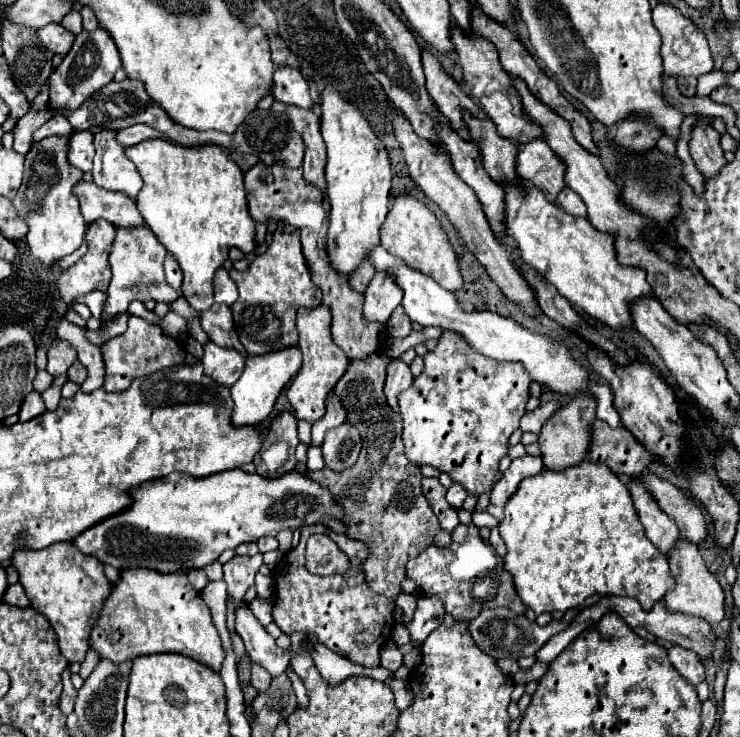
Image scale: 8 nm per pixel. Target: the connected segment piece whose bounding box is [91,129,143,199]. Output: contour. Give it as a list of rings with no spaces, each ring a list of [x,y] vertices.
[[[115,131],[95,133],[95,159],[93,159],[93,183],[109,191],[119,191],[131,199],[143,187],[139,171],[125,157],[125,147],[115,141]]]

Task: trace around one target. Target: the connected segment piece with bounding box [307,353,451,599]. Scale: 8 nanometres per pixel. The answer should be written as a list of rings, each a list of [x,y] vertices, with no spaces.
[[[373,353],[367,359],[355,359],[333,387],[333,393],[341,399],[341,405],[347,407],[347,421],[359,429],[363,439],[363,449],[357,463],[341,473],[307,471],[307,475],[323,487],[329,487],[333,497],[343,505],[347,535],[367,543],[371,557],[365,563],[365,577],[373,591],[395,599],[401,593],[401,581],[405,579],[405,563],[429,545],[449,545],[451,535],[439,527],[439,521],[423,495],[423,475],[419,467],[405,461],[401,443],[403,419],[385,403],[383,393],[385,369],[389,361],[391,359],[383,353]]]

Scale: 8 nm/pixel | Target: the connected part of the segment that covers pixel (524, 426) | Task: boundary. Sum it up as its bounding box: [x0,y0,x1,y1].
[519,399,559,433]

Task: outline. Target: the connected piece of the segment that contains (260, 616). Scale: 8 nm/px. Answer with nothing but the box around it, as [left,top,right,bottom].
[249,599,273,625]

